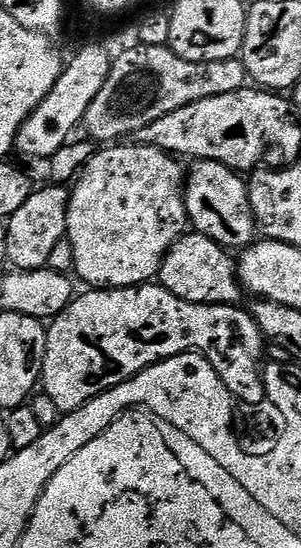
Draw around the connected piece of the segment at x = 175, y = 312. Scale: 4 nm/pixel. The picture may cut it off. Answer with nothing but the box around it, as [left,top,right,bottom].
[41,282,268,413]

